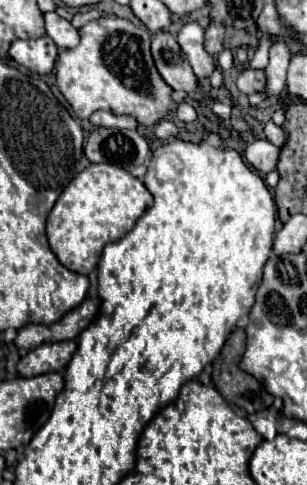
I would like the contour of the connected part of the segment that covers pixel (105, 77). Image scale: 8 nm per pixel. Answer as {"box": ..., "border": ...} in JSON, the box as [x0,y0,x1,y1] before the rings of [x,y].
{"box":[55,16,173,126],"border":[[[101,16],[81,26],[79,38],[81,38],[79,46],[59,52],[59,58],[55,62],[55,78],[57,78],[57,88],[61,90],[61,94],[65,96],[65,100],[71,104],[73,112],[81,120],[87,120],[95,110],[107,110],[115,116],[131,114],[137,118],[139,124],[153,126],[173,110],[171,88],[163,82],[163,78],[159,76],[153,64],[153,58],[149,52],[151,32],[145,26],[135,26],[129,20],[123,20],[117,16]]]}

